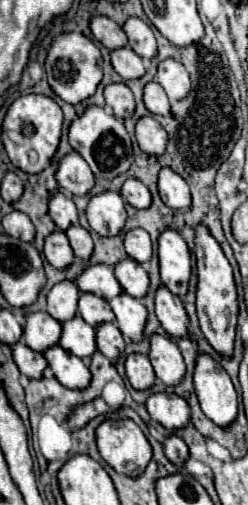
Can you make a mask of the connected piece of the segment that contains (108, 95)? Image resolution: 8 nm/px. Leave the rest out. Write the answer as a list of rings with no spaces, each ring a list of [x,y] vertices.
[[[110,84],[104,88],[104,98],[106,98],[106,106],[112,110],[112,114],[116,118],[130,118],[134,114],[136,102],[134,96],[130,92],[130,88],[126,84]]]

